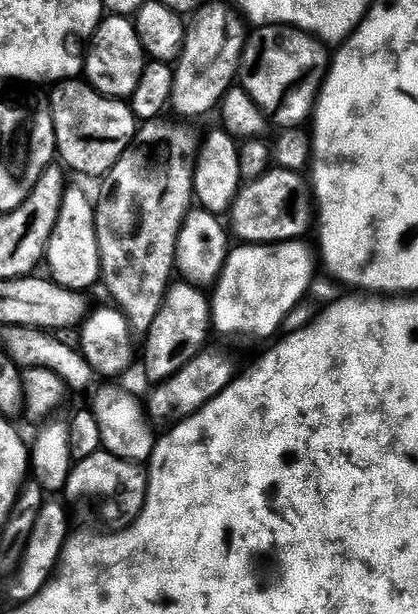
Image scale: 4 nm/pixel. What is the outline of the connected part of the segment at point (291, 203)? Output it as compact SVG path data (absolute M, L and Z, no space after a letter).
M267 170L239 189L234 197L234 205L228 211L228 222L233 237L242 238L238 240L246 244L273 244L301 239L302 233L312 226L312 194L307 179L292 170Z

